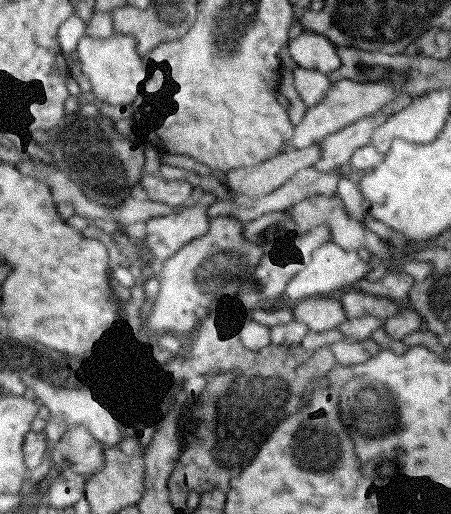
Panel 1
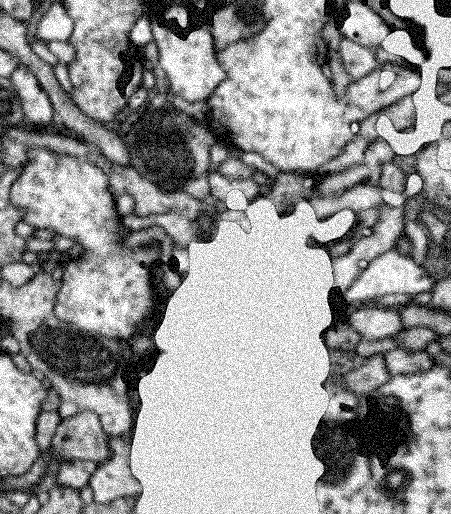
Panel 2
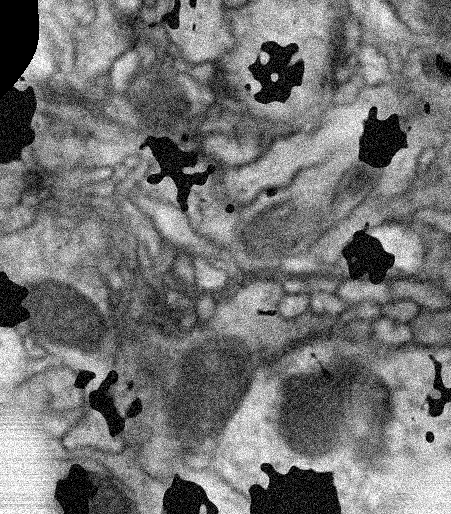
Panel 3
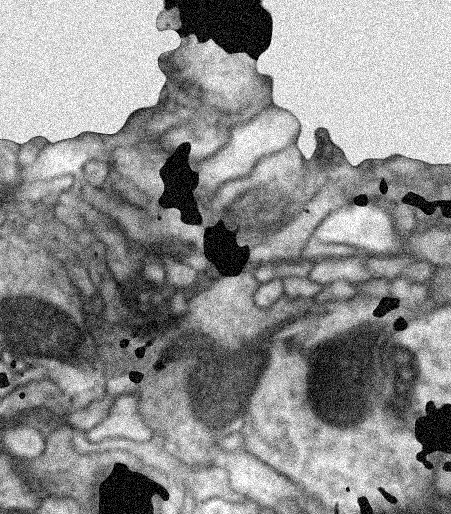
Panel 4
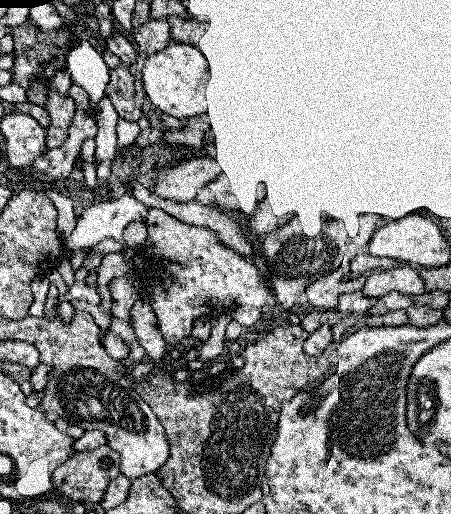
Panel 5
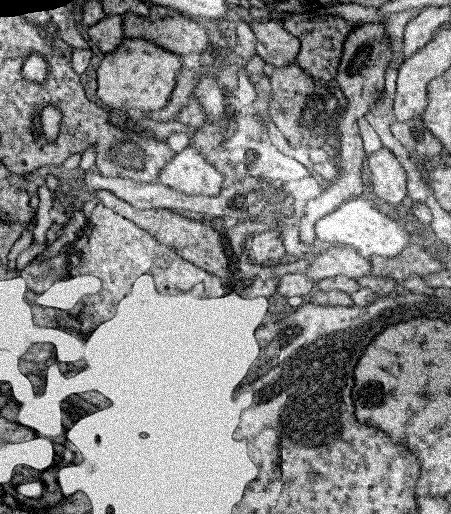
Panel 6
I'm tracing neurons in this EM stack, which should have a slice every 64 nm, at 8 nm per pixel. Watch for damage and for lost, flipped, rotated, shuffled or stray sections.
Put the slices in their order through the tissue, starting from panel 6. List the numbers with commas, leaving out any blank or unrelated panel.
6, 5, 4, 3, 2, 1

